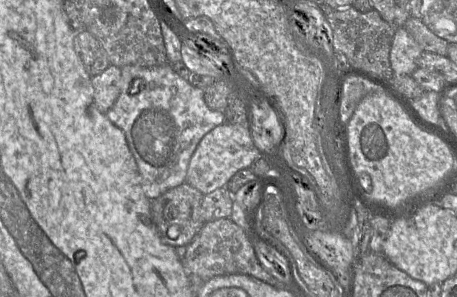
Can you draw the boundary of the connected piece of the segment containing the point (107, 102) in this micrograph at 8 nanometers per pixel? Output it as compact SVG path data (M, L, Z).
M109 65L101 74L92 76L94 101L97 108L106 113L116 102L121 91L121 68Z

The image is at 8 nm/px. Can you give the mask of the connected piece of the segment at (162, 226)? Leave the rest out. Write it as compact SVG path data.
M183 183L150 200L151 219L163 243L174 248L185 248L193 240L205 224L201 205L203 197L196 188Z

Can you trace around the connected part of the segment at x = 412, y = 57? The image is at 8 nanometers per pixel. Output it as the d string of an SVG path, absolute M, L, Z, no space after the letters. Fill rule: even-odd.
M404 27L396 28L390 49L390 65L394 75L411 75L423 50Z

